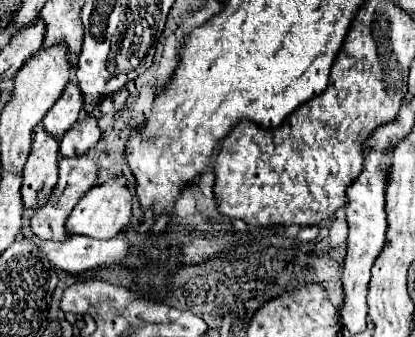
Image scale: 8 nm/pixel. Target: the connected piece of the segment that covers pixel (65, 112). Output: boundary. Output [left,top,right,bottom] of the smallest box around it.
[43,83,83,139]

